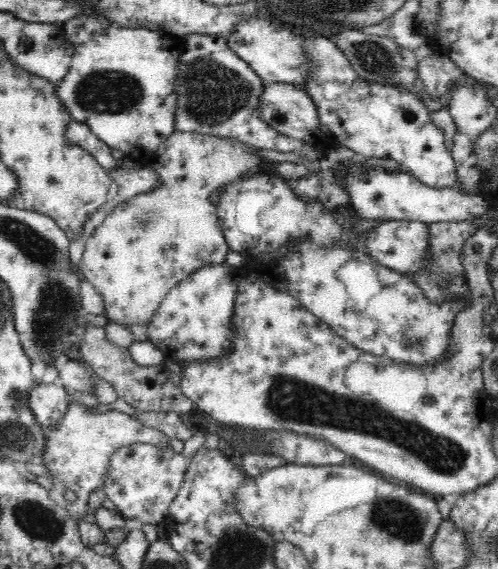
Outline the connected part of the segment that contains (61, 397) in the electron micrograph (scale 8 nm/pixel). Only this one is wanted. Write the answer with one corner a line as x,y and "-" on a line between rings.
59,382
41,383
32,387
31,393
29,393
29,408
39,425
50,430
61,423
63,415
69,409
68,393
69,390

